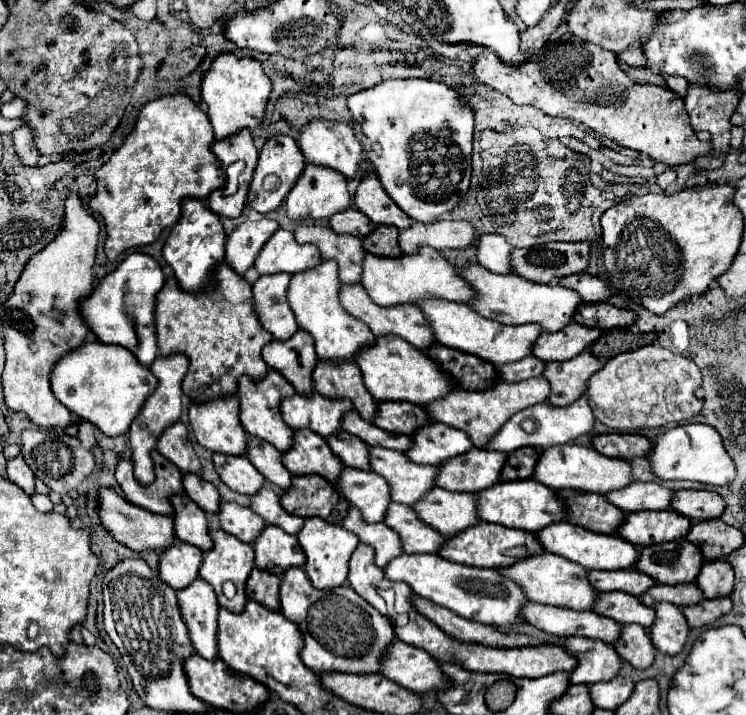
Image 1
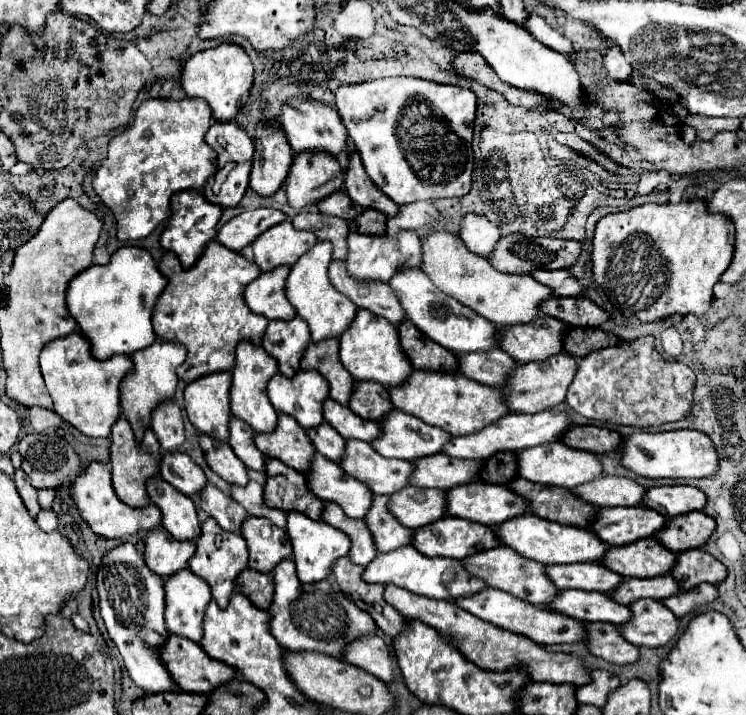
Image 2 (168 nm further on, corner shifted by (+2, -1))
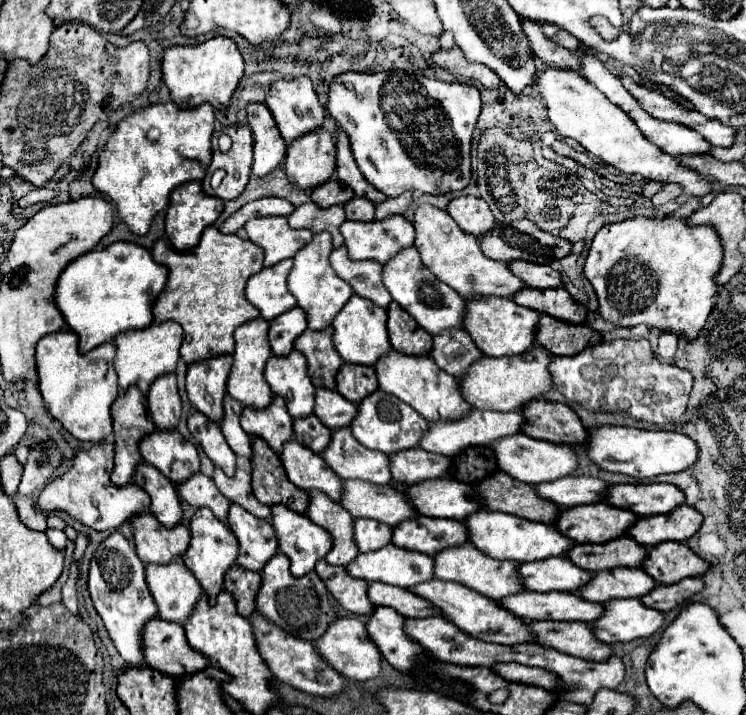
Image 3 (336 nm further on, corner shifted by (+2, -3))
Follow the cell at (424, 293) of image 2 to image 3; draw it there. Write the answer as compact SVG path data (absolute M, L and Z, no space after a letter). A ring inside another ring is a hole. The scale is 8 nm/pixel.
M406 248L384 264L384 286L388 288L394 302L398 302L428 334L438 336L438 332L448 332L452 328L464 328L466 302L446 284L442 284L428 268L420 262L418 250Z

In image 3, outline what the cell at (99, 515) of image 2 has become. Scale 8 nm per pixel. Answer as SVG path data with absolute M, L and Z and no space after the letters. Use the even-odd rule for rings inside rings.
M102 444L102 446L92 446L88 450L78 450L74 456L74 466L62 476L56 478L54 482L46 484L46 488L38 496L38 506L44 512L54 512L62 510L76 518L78 522L98 530L98 532L114 532L118 530L124 522L130 522L134 516L148 512L148 494L138 488L136 484L116 488L110 482L110 472L114 468L114 446L112 444Z

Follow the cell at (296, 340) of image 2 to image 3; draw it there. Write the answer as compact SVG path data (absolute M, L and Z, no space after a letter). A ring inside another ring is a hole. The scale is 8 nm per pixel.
M292 308L270 322L268 340L276 356L286 356L294 350L294 340L306 330L306 314L302 308Z

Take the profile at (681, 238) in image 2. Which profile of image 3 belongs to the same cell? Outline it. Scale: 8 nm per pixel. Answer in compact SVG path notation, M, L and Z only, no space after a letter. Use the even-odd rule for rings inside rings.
M634 216L622 222L602 226L590 246L584 274L596 290L600 302L600 314L614 322L616 326L638 326L648 324L658 330L668 330L674 334L684 334L688 340L694 340L704 328L712 308L714 294L718 284L714 282L722 266L724 248L720 236L710 226L688 226L684 218L664 216L664 218L644 218Z

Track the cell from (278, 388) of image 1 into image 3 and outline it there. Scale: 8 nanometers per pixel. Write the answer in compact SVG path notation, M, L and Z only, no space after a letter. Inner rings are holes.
M262 318L250 320L246 324L242 324L236 332L234 332L234 340L236 340L236 350L232 354L234 364L228 376L228 394L238 400L242 406L260 410L266 408L272 402L272 390L268 386L268 382L264 380L264 366L268 362L268 358L272 356L270 344L268 344L268 322Z

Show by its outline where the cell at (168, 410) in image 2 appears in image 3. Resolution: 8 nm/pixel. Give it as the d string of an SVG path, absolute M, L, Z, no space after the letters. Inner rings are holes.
M160 376L152 383L146 396L150 416L160 430L174 430L180 422L180 396L176 376Z

